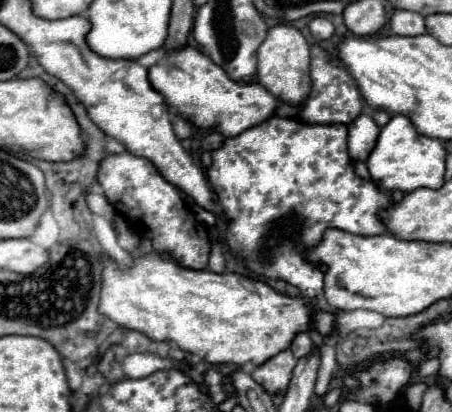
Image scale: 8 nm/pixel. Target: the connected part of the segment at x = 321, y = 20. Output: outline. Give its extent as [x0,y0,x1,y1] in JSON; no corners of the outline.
[309,16,335,40]

